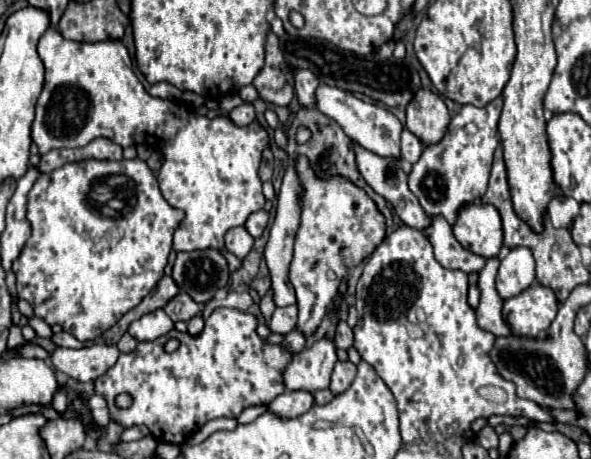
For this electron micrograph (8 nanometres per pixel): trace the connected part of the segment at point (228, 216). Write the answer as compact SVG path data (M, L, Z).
M49 27L39 39L39 57L45 65L45 83L37 99L35 121L31 127L31 137L39 145L39 153L61 147L83 147L97 137L107 137L121 147L139 145L149 141L165 159L157 173L157 181L163 197L175 209L185 211L185 219L173 235L175 251L197 251L197 249L225 249L225 233L231 227L245 225L247 217L265 205L261 193L261 179L257 175L261 163L261 151L267 147L267 131L253 121L251 125L237 127L229 117L207 119L197 115L185 103L177 105L169 99L151 97L137 75L131 69L131 57L127 47L121 41L103 41L103 43L79 43L65 39L55 27Z

